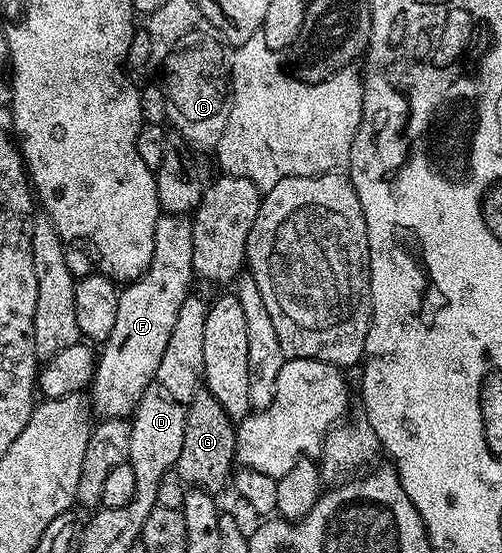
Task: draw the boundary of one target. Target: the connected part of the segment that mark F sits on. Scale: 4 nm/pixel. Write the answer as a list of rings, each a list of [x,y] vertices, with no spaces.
[[[172,213],[160,216],[155,228],[153,259],[147,270],[120,292],[113,331],[109,331],[97,353],[95,377],[89,386],[89,404],[100,418],[127,419],[134,414],[141,395],[145,395],[145,387],[149,387],[153,375],[157,375],[169,335],[173,335],[173,323],[177,323],[177,311],[181,311],[181,303],[185,303],[192,292],[194,277],[190,220]]]

